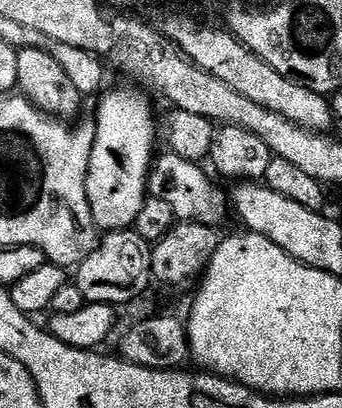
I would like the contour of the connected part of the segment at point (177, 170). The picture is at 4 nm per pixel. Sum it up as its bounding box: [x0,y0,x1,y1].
[147,150,230,226]

